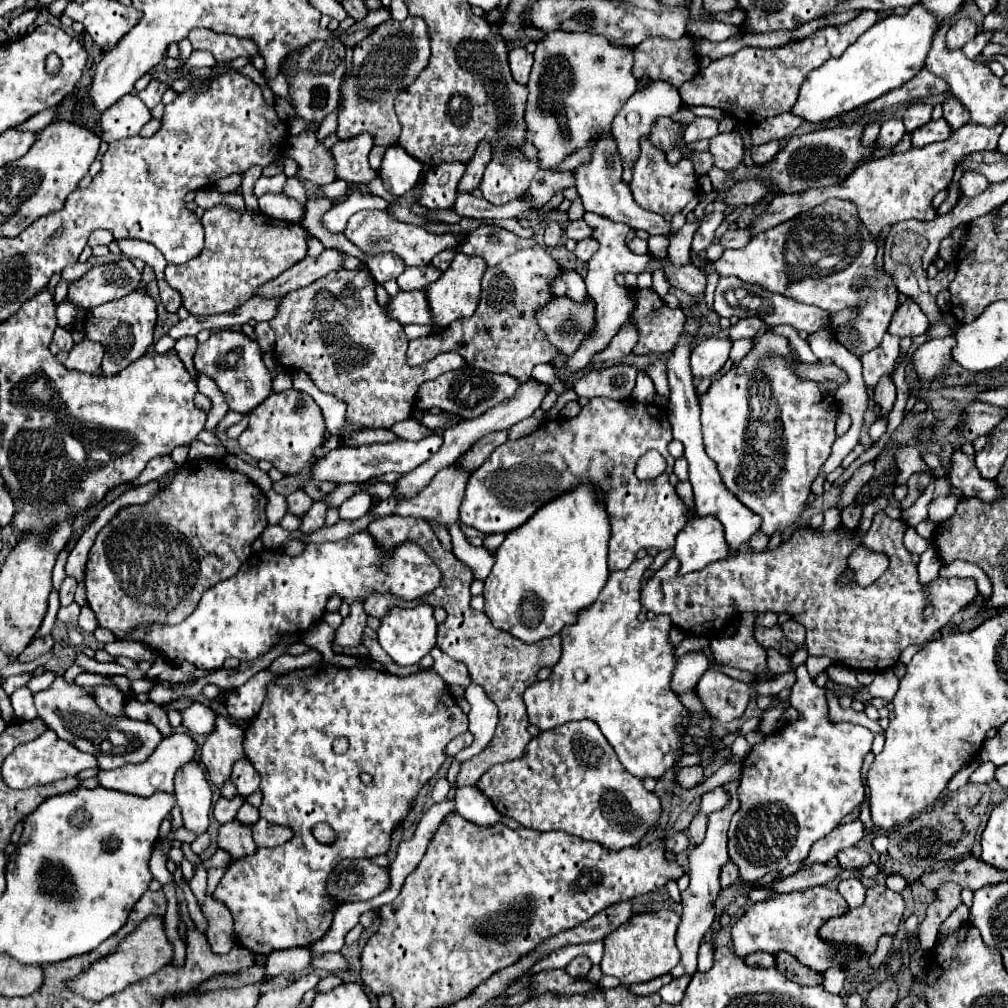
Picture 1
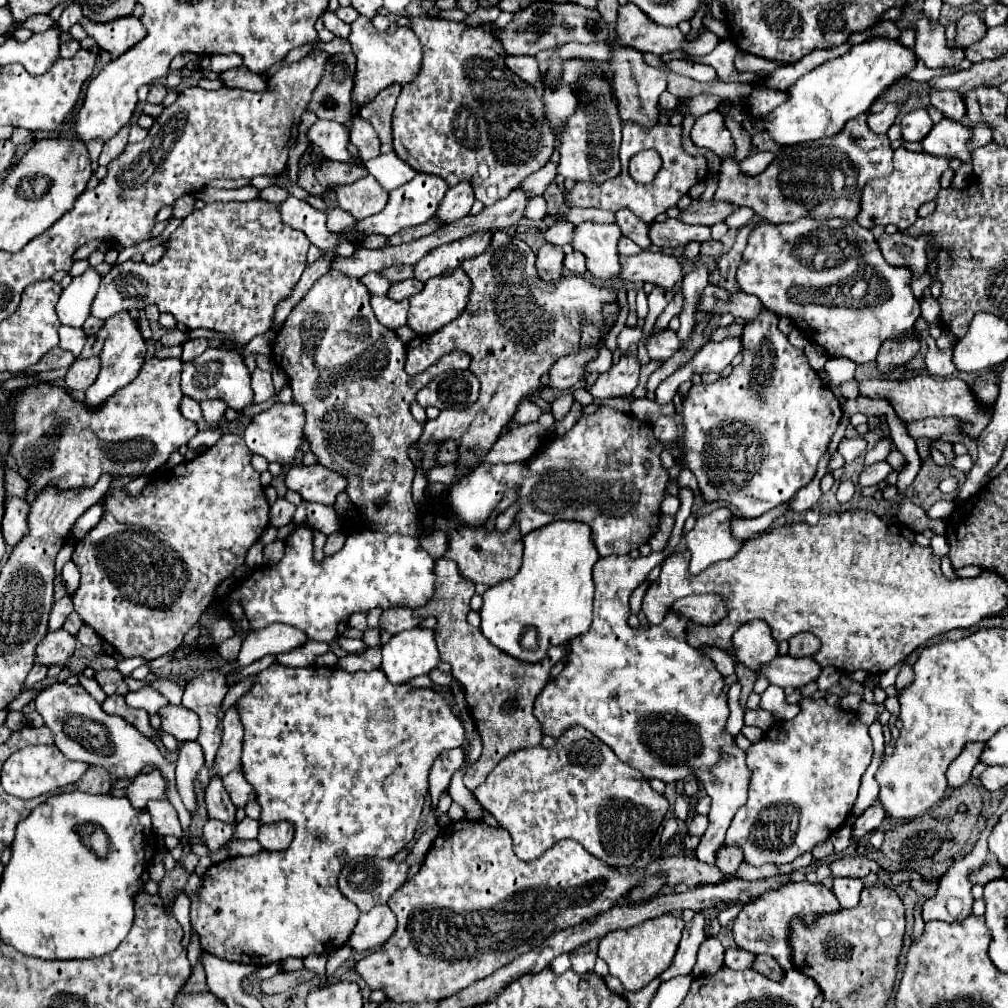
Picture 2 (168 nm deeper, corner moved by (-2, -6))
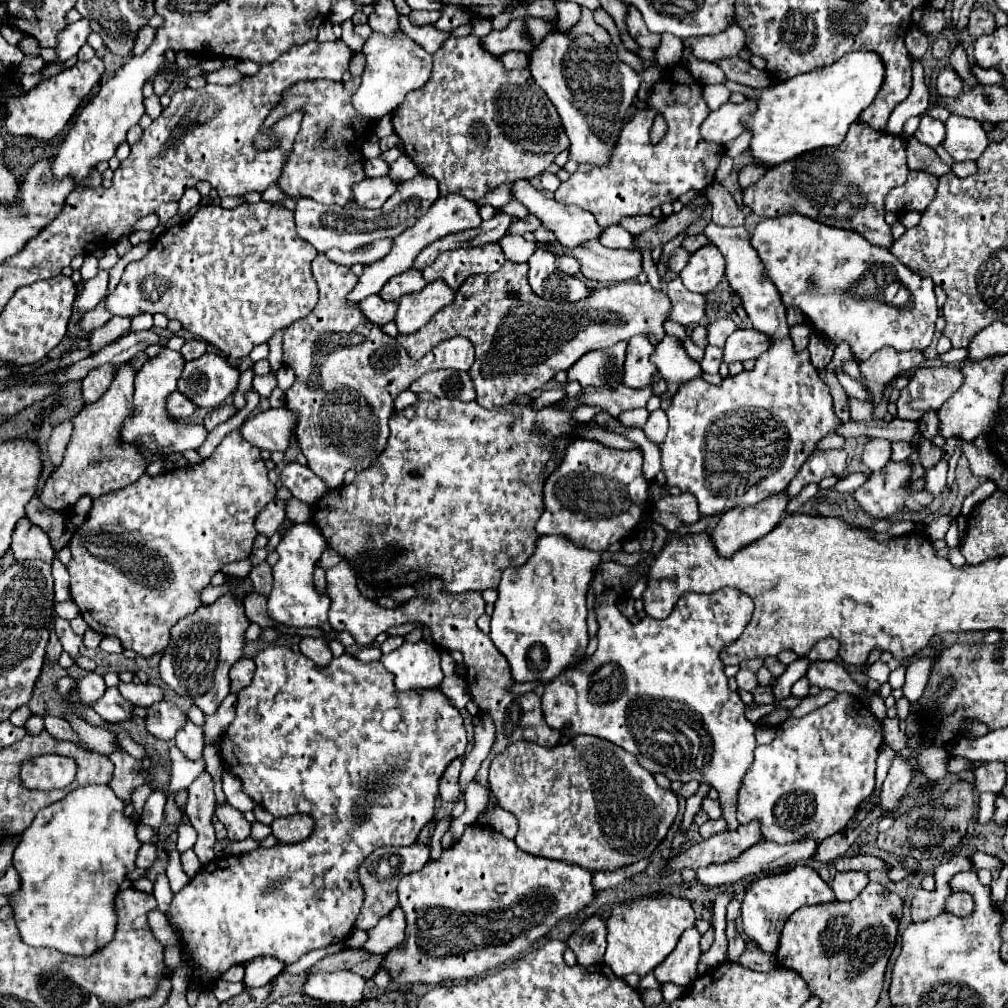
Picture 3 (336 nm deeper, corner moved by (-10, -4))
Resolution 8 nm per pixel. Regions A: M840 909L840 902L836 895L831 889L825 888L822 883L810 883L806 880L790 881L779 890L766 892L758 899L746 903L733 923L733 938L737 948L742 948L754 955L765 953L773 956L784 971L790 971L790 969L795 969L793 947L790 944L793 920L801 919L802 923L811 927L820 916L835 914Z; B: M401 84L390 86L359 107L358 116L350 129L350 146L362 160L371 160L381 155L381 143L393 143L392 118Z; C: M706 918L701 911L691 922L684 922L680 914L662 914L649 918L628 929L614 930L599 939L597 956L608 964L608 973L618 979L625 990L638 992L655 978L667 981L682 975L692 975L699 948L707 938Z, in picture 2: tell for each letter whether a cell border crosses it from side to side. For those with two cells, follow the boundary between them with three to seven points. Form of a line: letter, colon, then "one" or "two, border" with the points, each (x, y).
A: one
B: two, border (357, 117), (361, 117), (371, 126), (381, 142)
C: two, border (685, 923), (680, 933), (673, 960), (659, 977)

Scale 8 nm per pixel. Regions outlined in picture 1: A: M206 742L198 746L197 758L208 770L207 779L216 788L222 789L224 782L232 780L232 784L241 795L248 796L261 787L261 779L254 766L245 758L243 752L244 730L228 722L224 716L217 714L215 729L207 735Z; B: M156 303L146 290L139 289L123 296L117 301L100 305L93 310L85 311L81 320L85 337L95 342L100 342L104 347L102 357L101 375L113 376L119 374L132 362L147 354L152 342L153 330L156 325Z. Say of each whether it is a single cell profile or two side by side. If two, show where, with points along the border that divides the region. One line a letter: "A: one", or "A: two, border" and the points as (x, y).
A: two, border (244, 757), (241, 757), (232, 765), (230, 778)
B: one

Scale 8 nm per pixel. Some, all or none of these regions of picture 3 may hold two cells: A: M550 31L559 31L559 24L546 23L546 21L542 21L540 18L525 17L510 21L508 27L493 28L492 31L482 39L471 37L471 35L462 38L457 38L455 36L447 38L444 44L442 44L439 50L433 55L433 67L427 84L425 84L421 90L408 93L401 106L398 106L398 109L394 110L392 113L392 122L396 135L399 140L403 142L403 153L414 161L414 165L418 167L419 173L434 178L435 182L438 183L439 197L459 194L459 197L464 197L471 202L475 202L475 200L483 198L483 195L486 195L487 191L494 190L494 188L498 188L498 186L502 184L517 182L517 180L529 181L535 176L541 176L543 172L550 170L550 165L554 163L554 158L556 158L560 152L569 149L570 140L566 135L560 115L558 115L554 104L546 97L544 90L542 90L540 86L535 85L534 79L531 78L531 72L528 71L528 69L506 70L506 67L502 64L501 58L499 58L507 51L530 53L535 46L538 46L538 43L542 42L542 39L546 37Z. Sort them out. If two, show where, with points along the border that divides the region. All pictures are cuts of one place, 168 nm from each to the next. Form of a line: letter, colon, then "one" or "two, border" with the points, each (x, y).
A: two, border (481, 39), (481, 46), (487, 52), (498, 57)

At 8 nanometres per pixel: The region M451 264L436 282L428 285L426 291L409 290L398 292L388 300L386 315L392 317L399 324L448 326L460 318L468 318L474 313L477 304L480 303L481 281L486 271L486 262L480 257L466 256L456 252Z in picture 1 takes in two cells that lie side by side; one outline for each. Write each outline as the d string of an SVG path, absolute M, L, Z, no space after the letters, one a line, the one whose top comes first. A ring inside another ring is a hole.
M456 252L451 264L436 282L432 282L426 288L428 307L434 315L434 326L442 328L448 326L460 318L468 318L474 313L477 304L480 303L481 281L486 271L486 262L480 257L466 256L461 252Z
M422 290L401 291L391 296L386 315L403 325L434 326L434 315L428 307L427 295Z

